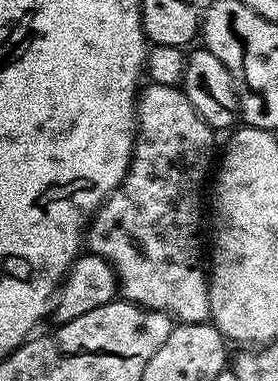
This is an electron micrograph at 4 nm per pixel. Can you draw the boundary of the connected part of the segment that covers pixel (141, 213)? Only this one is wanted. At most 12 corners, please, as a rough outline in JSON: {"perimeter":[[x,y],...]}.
{"perimeter":[[177,85],[135,106],[129,172],[87,247],[120,294],[209,319],[215,132]]}

